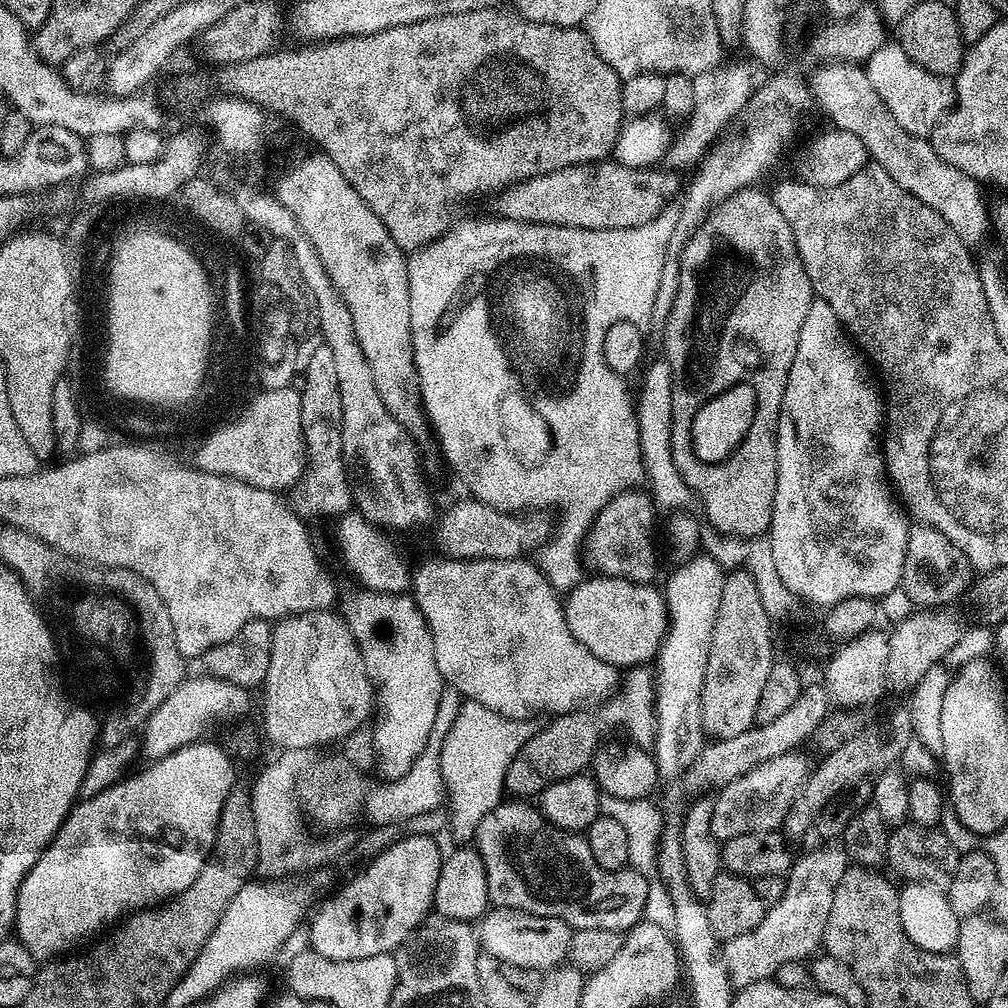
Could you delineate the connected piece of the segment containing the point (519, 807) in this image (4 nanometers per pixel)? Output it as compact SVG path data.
M501 802L478 826L474 847L486 866L488 899L498 908L517 908L535 916L549 916L566 922L574 930L597 928L625 933L644 919L644 907L650 887L645 873L629 866L616 872L602 870L590 854L590 846L583 835L573 834L565 828L556 828L544 819L539 807L528 802Z

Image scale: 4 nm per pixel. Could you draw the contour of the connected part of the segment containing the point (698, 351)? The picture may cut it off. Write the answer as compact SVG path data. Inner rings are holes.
M749 186L738 190L730 198L713 208L701 222L695 234L686 242L680 255L678 294L674 294L674 306L668 320L662 325L664 352L673 374L672 452L677 469L681 472L695 499L704 507L704 516L709 525L728 536L763 537L771 529L774 514L774 494L778 482L778 458L776 457L776 427L784 401L786 382L790 378L790 366L794 366L794 354L798 354L798 334L802 334L802 322L814 299L812 283L802 266L790 222L782 218L782 210L774 206L771 195L760 186Z

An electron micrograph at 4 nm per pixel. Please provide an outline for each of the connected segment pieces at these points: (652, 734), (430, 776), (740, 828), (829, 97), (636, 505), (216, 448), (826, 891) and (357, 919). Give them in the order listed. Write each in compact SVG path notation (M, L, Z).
M637 666L627 669L622 676L622 687L595 709L565 712L551 717L544 729L533 731L532 737L518 750L510 762L504 779L505 789L516 798L536 798L554 782L581 775L588 763L593 763L598 752L596 728L625 728L644 750L656 746L656 678L653 669Z
M447 685L442 697L438 700L437 713L434 714L433 726L429 731L429 737L426 738L426 746L422 748L421 754L414 760L414 766L410 773L410 778L399 781L395 788L388 788L384 798L384 804L372 793L365 795L363 806L366 812L367 821L373 825L381 824L402 824L404 820L416 818L434 811L439 805L443 805L446 798L445 780L442 778L441 750L442 745L446 742L446 736L450 732L454 721L460 713L461 706L464 703L463 696L455 687Z
M797 750L770 758L719 789L712 800L710 818L710 830L714 838L723 842L742 834L777 831L783 825L800 787L808 781L810 764L808 766L808 760L802 753Z
M824 62L819 66L821 68L813 74L812 80L810 79L810 91L813 101L817 105L820 103L821 110L833 120L831 123L837 129L856 134L862 140L867 155L875 163L880 164L882 170L886 170L886 174L890 174L890 178L894 178L894 182L898 182L898 186L902 186L902 190L914 194L914 198L926 202L926 206L930 206L930 210L942 214L942 218L946 218L946 222L954 230L954 234L958 234L958 238L962 238L964 244L975 246L975 244L982 243L984 235L989 235L990 232L990 204L989 201L984 201L978 181L962 170L950 166L950 162L946 162L940 157L925 137L915 136L902 130L902 126L898 126L898 122L894 122L894 114L890 114L890 110L886 110L886 102L882 102L882 98L878 98L877 92L874 91L874 86L870 86L867 71L859 63Z
M644 490L619 492L599 514L584 540L582 556L601 576L613 576L635 584L655 581L656 512L651 495Z
M289 386L282 389L257 391L254 402L247 405L245 420L224 428L204 445L200 463L204 468L216 469L251 481L255 488L279 493L280 488L291 489L304 473L306 453L302 430L302 402L299 391Z
M840 846L816 848L793 863L786 873L788 885L780 901L765 911L762 922L758 922L750 934L738 934L738 938L723 945L722 963L733 989L773 979L776 971L786 966L786 962L807 961L821 947L838 878L842 878L848 867L848 853Z
M408 836L389 845L384 851L373 855L368 865L361 870L341 892L333 891L328 901L320 908L316 917L311 917L311 951L322 954L322 958L331 960L357 960L370 958L383 952L395 953L400 945L429 919L433 911L432 899L438 886L438 874L442 863L442 851L428 836Z

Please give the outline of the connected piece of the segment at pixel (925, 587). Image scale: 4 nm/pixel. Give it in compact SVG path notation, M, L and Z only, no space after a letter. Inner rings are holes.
M913 523L906 538L906 562L902 570L902 592L924 610L936 610L948 606L951 600L969 591L974 580L974 569L969 564L966 554L929 524Z

